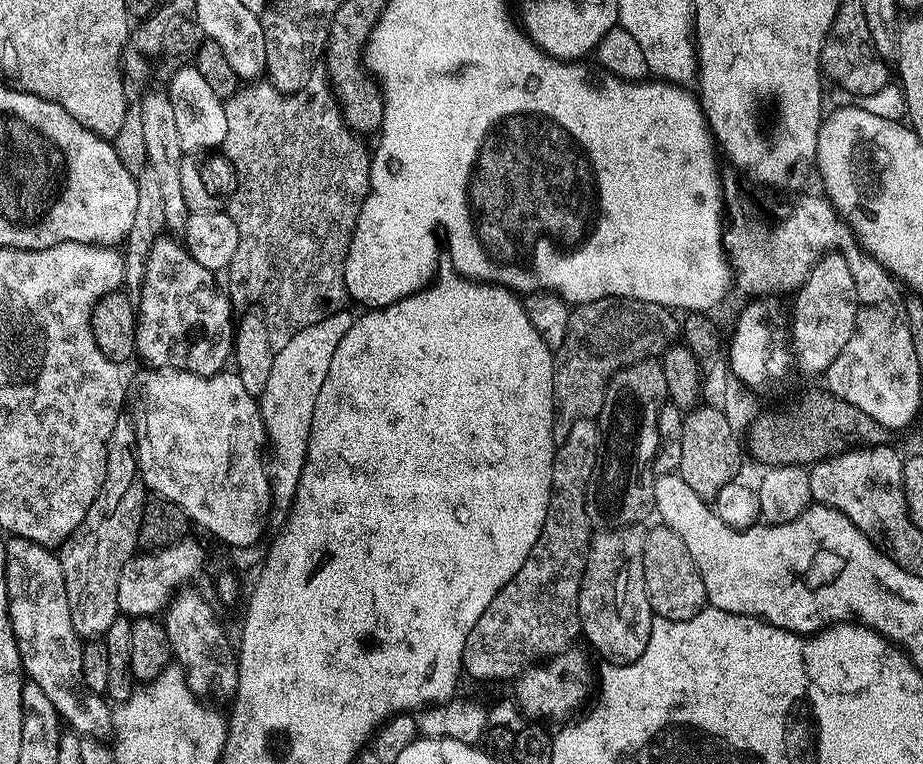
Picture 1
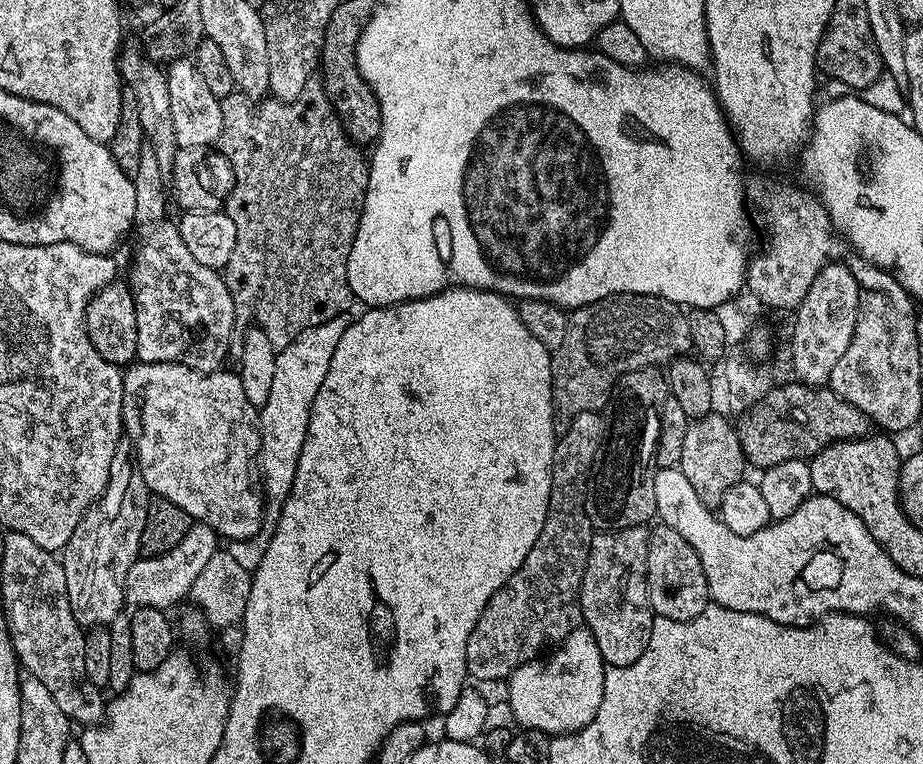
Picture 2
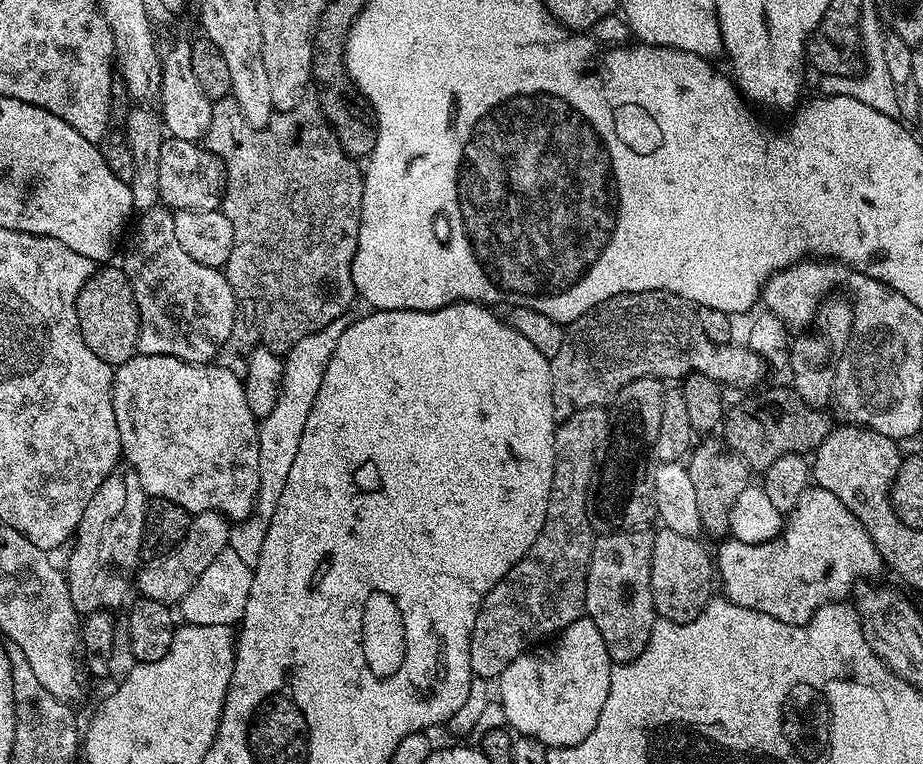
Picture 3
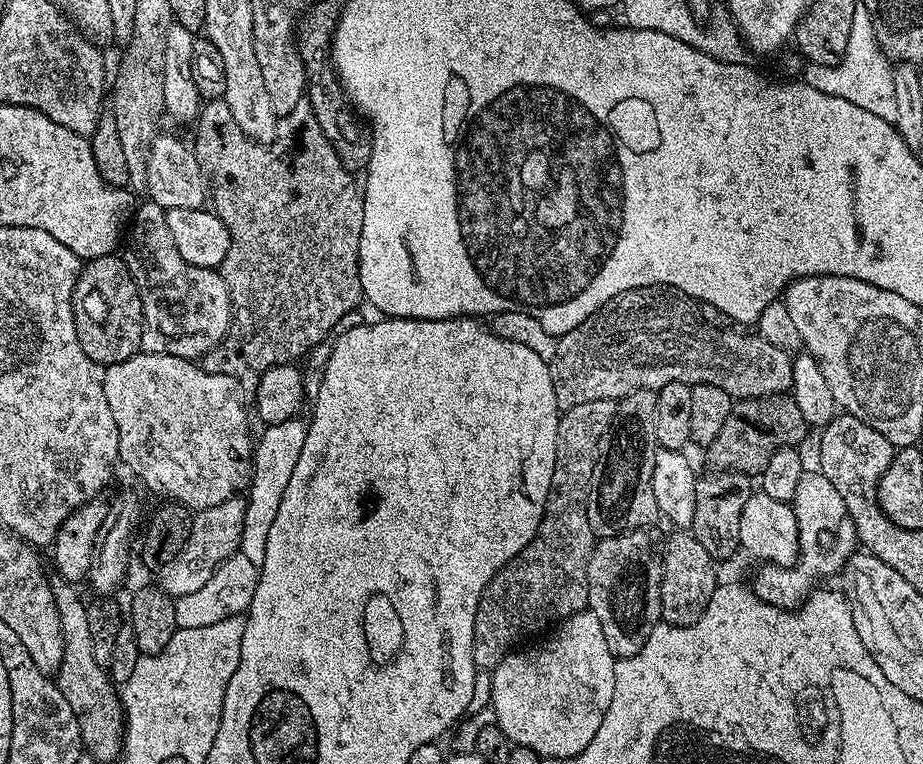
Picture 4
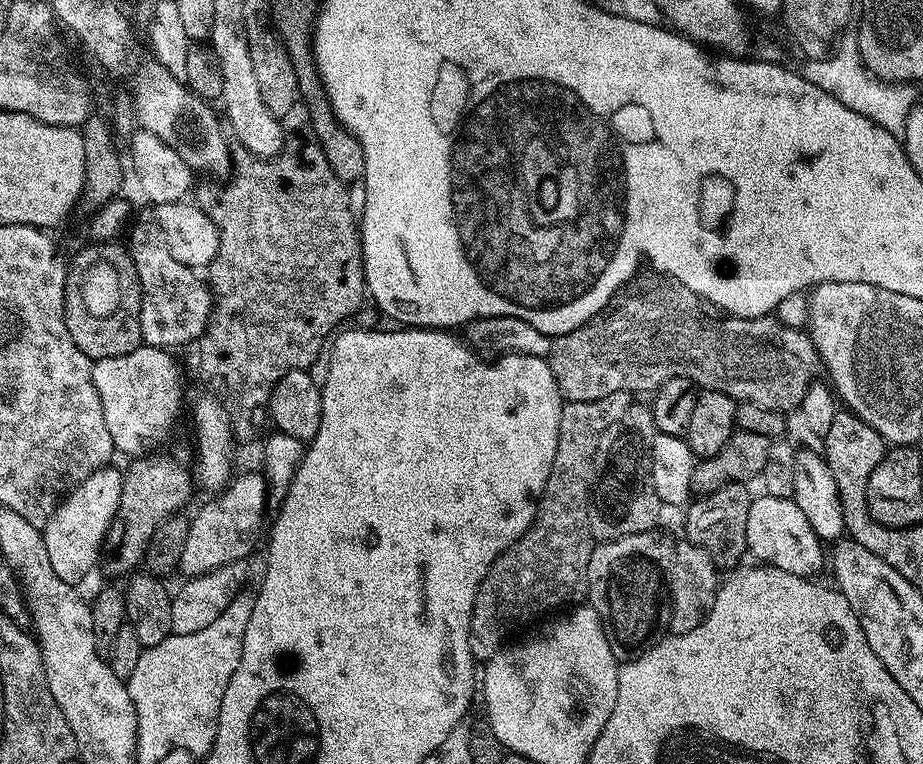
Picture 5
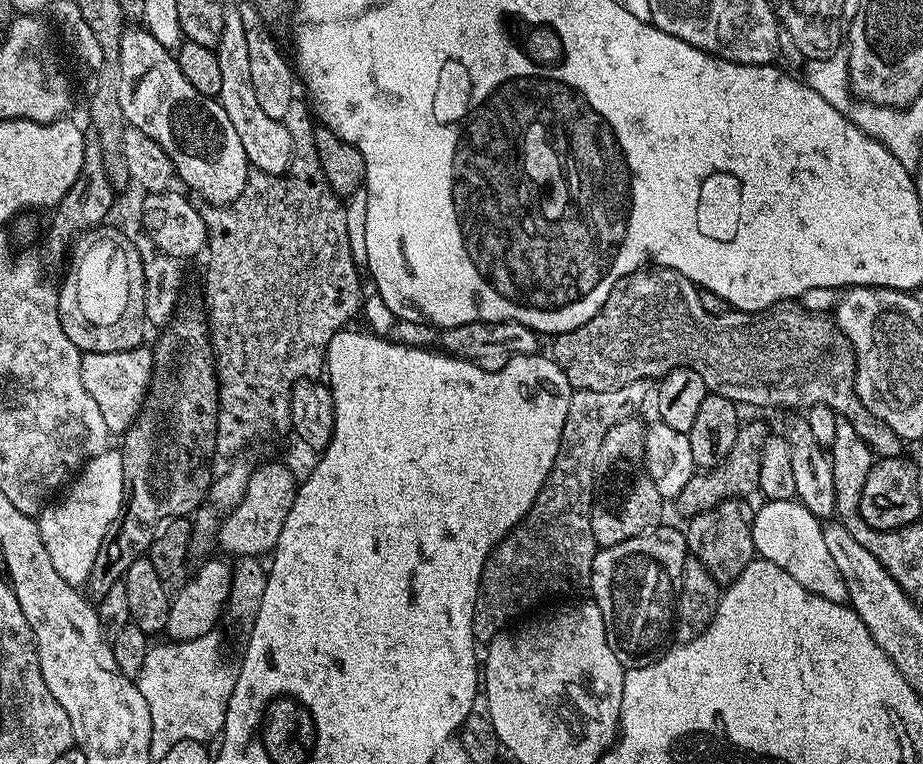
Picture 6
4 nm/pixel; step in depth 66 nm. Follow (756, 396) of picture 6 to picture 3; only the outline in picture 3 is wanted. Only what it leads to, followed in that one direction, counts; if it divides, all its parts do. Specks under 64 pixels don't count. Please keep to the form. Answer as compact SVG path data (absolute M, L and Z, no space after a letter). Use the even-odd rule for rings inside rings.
M646 290L621 292L620 295L594 306L589 312L572 321L567 325L558 354L550 357L552 401L557 421L570 418L570 414L578 410L607 405L616 392L622 390L622 386L647 376L654 376L661 382L676 382L692 372L701 372L706 374L706 378L714 378L721 386L729 384L732 388L755 389L755 384L763 378L764 370L766 371L765 360L747 346L739 348L736 342L715 344L708 340L700 325L701 317L696 316L696 312L697 309L678 294Z

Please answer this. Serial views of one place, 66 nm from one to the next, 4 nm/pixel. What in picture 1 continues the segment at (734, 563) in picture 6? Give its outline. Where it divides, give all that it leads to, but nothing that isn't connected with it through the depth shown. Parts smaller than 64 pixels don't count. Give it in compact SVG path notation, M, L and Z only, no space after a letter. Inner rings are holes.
M697 406L684 417L682 426L682 462L678 475L694 494L715 498L722 486L733 483L740 472L741 441L730 430L726 415L718 406Z

